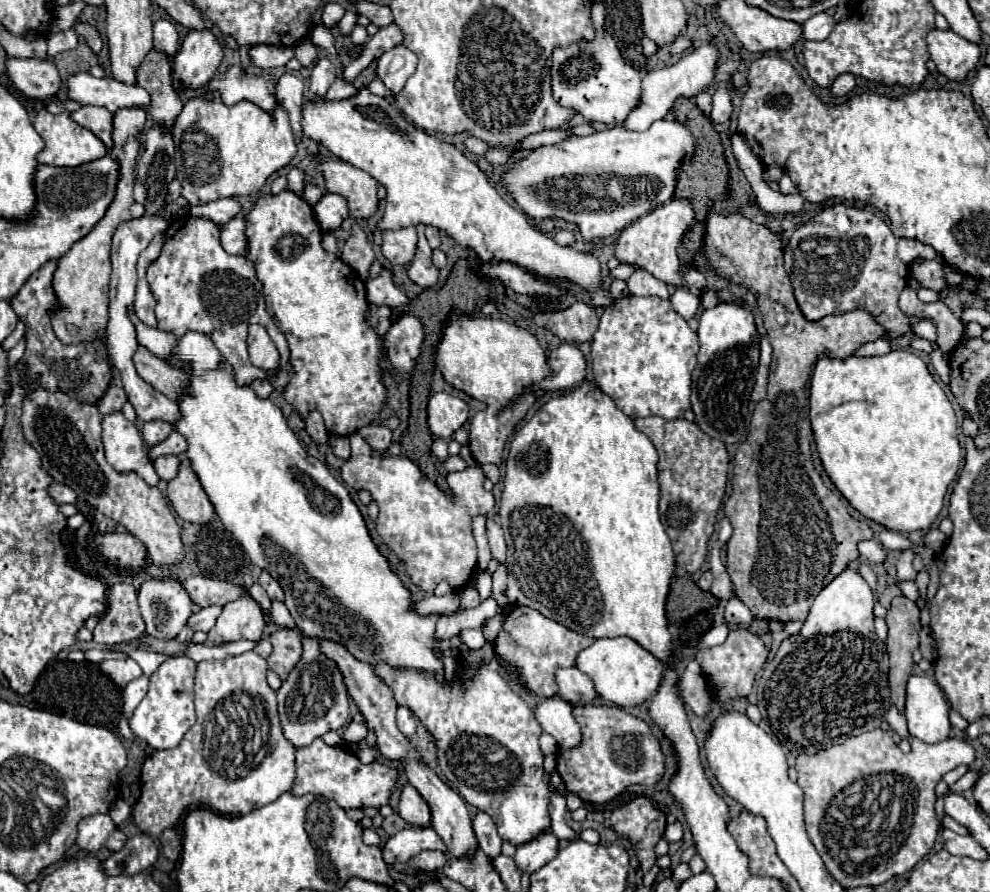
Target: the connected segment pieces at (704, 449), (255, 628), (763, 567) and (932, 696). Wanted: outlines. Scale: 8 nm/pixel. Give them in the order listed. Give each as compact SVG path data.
M634 418L634 424L658 450L660 522L672 542L676 564L688 570L688 574L694 574L706 562L708 540L714 532L716 516L726 492L730 468L726 446L716 438L702 434L694 422L682 418Z
M242 596L224 606L216 626L208 632L208 642L220 644L234 640L260 640L264 626L266 622L260 606L250 596Z
M710 212L704 254L708 262L716 268L720 276L738 280L754 292L758 308L764 318L764 328L772 344L772 364L768 374L768 396L758 402L752 414L750 432L746 440L738 446L734 458L734 480L732 494L724 504L724 514L730 520L734 532L728 540L726 570L732 578L736 598L740 598L752 612L754 618L766 620L800 620L808 618L808 610L814 598L852 562L860 560L858 542L872 540L874 532L866 522L858 522L850 516L842 500L824 486L820 474L816 472L810 456L812 428L808 420L808 384L816 362L822 356L844 360L852 356L862 344L878 340L884 336L884 328L874 322L874 318L864 310L854 310L838 316L826 316L820 322L808 322L792 294L790 278L784 270L782 260L782 240L778 234L770 232L766 226L756 224L742 214L718 216Z
M910 676L906 686L908 730L914 738L926 744L944 742L950 734L948 700L936 680L928 676Z

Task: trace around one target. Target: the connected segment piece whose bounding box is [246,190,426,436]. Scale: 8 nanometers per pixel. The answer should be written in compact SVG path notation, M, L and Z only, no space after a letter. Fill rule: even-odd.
M290 190L276 196L264 196L256 202L252 212L246 216L248 228L248 258L256 266L256 276L262 282L262 294L266 298L266 308L274 316L278 330L286 336L290 348L290 380L284 386L284 400L294 406L294 410L304 418L312 410L320 410L328 434L350 436L360 428L372 424L380 418L386 406L388 388L384 384L384 368L380 360L388 358L394 372L410 378L418 358L422 342L426 340L424 324L412 316L404 314L394 320L390 330L380 336L366 320L368 302L364 280L344 264L336 254L328 254L322 248L322 230L314 222L314 212L308 202Z

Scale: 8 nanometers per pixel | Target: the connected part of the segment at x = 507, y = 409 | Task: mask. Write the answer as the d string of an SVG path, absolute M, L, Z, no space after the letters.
M452 314L444 336L436 350L436 364L442 370L446 382L466 392L468 396L486 402L486 410L478 412L470 424L470 452L472 458L484 464L500 466L504 446L514 426L524 420L526 412L538 398L544 396L536 382L554 376L548 366L548 354L524 328L494 318L470 318L464 314Z

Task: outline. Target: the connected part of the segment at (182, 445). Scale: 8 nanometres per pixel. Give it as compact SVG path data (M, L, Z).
M174 430L164 442L160 442L160 444L156 444L154 448L150 448L150 452L148 452L148 460L150 462L154 462L156 458L160 458L160 456L168 456L168 454L182 454L186 450L186 440Z

